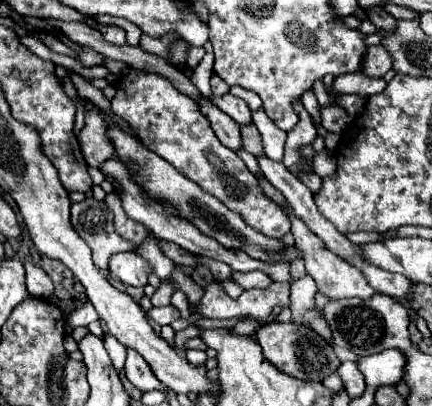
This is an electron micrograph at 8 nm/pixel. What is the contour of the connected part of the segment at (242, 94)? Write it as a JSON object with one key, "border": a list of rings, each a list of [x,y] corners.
{"border":[[[231,87],[229,93],[235,95],[235,97],[239,97],[239,99],[243,99],[243,101],[247,101],[247,105],[249,105],[251,111],[255,111],[255,109],[261,107],[261,99],[257,97],[257,93],[249,93],[249,91],[241,89],[241,87]]]}

